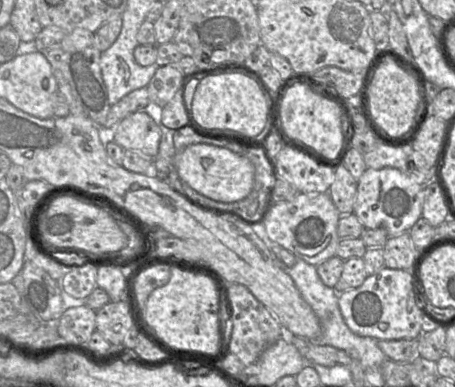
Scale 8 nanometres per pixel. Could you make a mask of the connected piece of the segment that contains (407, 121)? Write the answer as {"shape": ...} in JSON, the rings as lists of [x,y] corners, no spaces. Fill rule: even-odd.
{"shape":[[[390,58],[376,70],[366,89],[366,108],[370,120],[389,135],[398,136],[410,127],[418,103],[415,79]]]}

